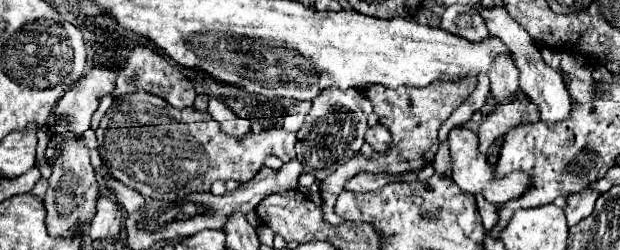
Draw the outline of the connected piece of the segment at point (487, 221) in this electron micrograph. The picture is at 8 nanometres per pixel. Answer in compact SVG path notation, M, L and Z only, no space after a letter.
M482 195L476 197L476 205L478 205L478 213L482 217L482 225L486 231L490 231L496 223L498 223L498 207L488 203Z

